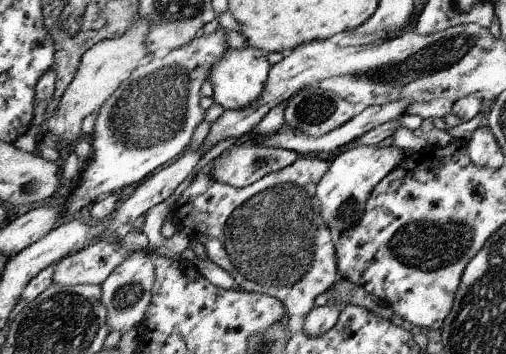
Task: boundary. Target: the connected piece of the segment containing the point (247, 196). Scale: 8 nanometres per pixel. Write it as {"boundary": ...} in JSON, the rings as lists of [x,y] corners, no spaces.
{"boundary":[[[302,156],[298,157],[290,166],[283,168],[275,173],[267,174],[249,184],[245,187],[233,187],[223,182],[218,182],[216,179],[211,178],[211,170],[213,167],[212,162],[206,164],[201,170],[198,170],[189,186],[181,194],[170,208],[170,212],[180,208],[186,210],[186,216],[182,218],[185,221],[185,226],[180,229],[186,229],[204,248],[206,249],[207,258],[210,258],[214,264],[218,264],[220,268],[224,268],[232,278],[237,281],[240,289],[248,293],[267,294],[268,296],[277,298],[282,304],[285,305],[285,312],[293,319],[298,316],[306,316],[313,310],[314,300],[323,292],[330,290],[331,286],[338,280],[337,260],[335,255],[335,245],[332,238],[331,230],[327,227],[325,220],[320,212],[317,187],[319,186],[322,178],[324,178],[328,167],[331,165],[332,157],[326,156]]]}

